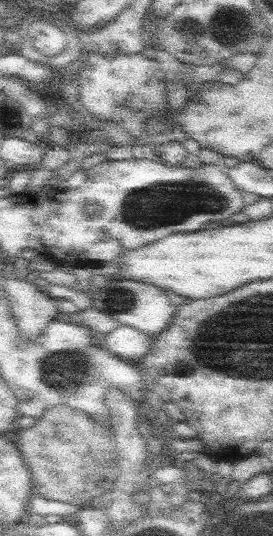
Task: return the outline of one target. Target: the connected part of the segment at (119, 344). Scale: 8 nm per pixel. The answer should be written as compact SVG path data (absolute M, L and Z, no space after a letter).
M122 324L101 339L104 347L108 348L115 356L131 362L142 359L155 345L154 336Z

